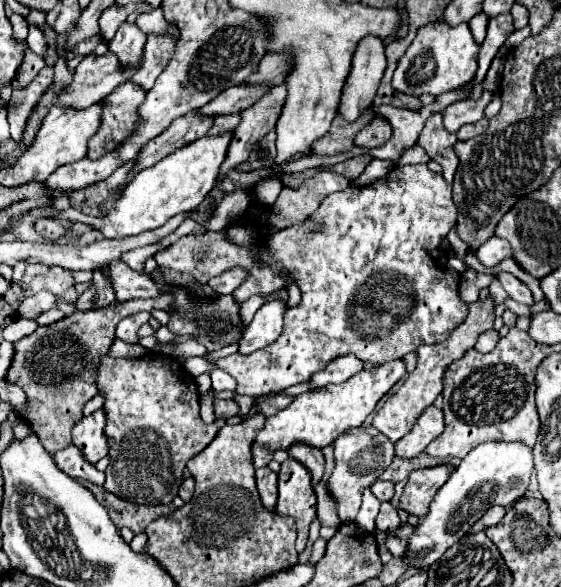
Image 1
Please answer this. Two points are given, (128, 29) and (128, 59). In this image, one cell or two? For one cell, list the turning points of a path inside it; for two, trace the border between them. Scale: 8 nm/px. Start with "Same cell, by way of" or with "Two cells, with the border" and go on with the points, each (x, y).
Same cell, by way of (126, 57)

